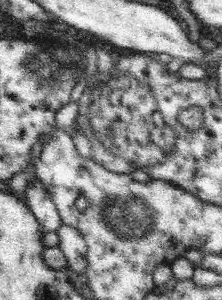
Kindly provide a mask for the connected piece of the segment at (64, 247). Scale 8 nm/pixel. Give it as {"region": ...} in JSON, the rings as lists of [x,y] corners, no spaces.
{"region":[[[63,224],[57,231],[59,235],[59,247],[66,255],[68,264],[67,270],[71,273],[86,274],[89,265],[88,243],[77,228]]]}

